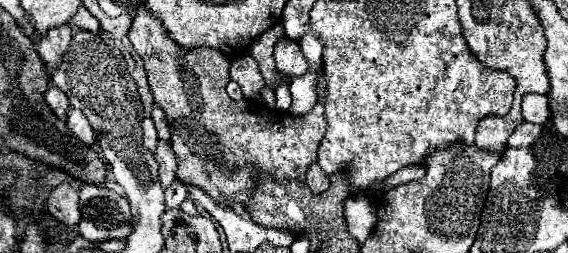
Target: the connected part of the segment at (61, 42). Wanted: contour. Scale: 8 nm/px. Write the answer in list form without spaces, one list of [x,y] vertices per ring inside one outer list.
[[[64,25],[64,27],[54,27],[52,31],[48,31],[44,39],[40,39],[36,51],[46,65],[48,77],[52,77],[52,71],[62,63],[62,55],[70,45],[70,37],[72,37],[72,29],[70,25]]]

